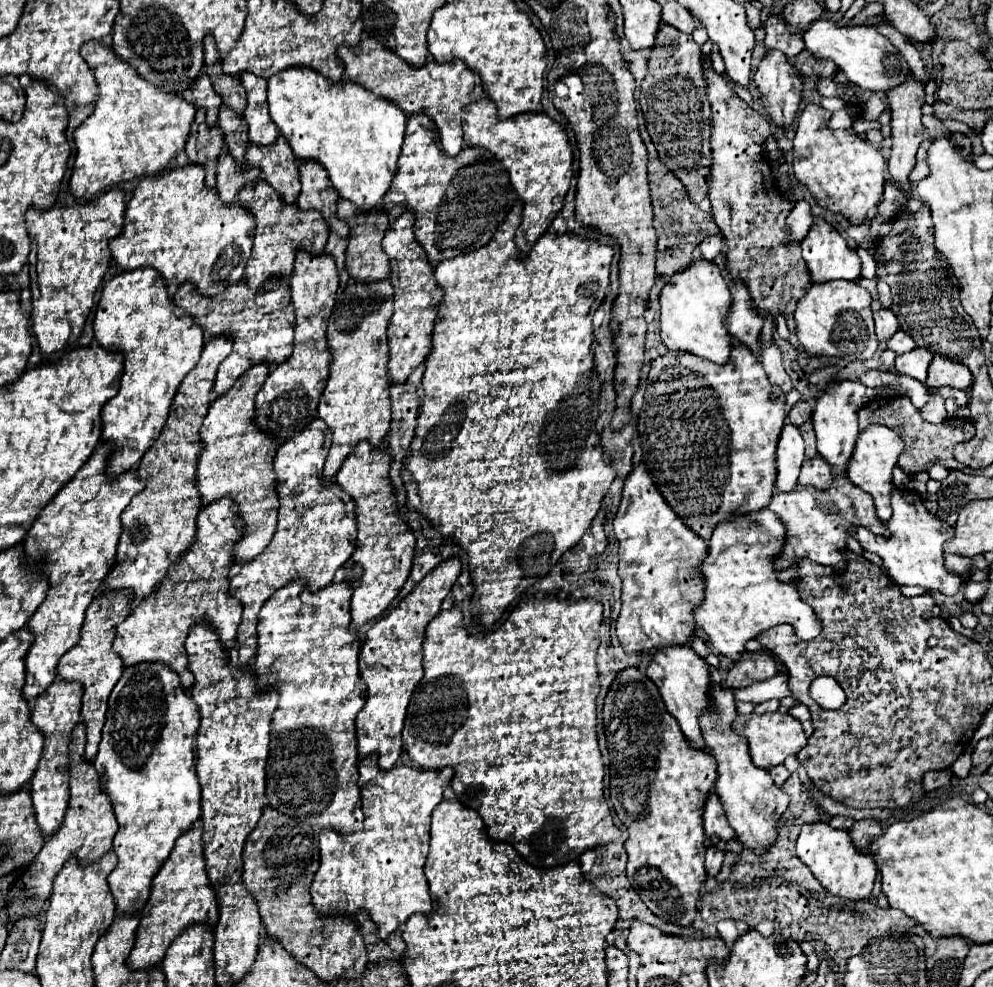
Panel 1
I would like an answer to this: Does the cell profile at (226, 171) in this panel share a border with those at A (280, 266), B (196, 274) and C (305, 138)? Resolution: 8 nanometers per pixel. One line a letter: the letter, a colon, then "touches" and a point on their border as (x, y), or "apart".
A: touches (243, 187)
B: touches (221, 200)
C: apart

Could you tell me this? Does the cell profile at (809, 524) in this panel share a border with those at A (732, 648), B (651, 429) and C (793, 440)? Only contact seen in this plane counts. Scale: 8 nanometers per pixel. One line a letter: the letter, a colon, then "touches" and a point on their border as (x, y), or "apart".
A: touches (784, 534)
B: touches (770, 497)
C: touches (787, 490)

